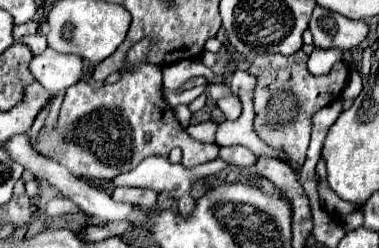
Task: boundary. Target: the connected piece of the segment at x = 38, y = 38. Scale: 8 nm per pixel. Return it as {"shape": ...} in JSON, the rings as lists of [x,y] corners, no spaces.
{"shape":[[[41,33],[27,35],[27,37],[21,37],[21,39],[17,39],[17,41],[23,43],[23,45],[27,45],[35,55],[39,55],[39,53],[43,53],[43,51],[47,49],[47,39],[45,39],[45,35],[41,35]]]}

